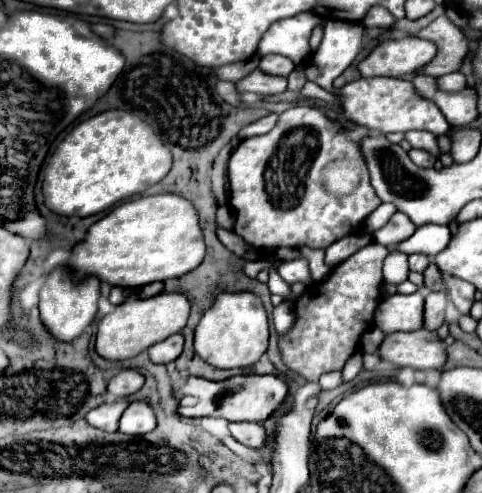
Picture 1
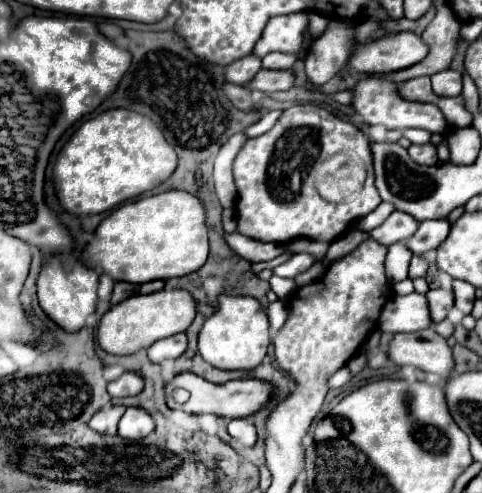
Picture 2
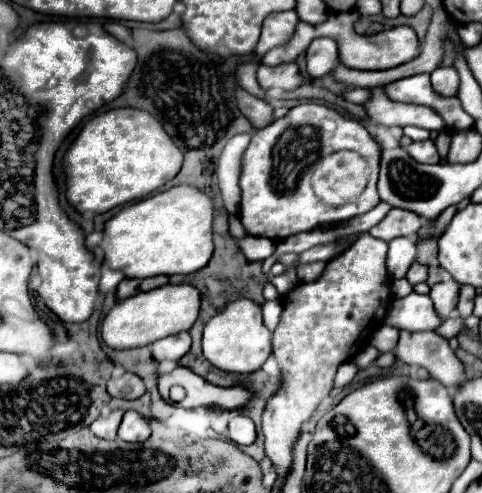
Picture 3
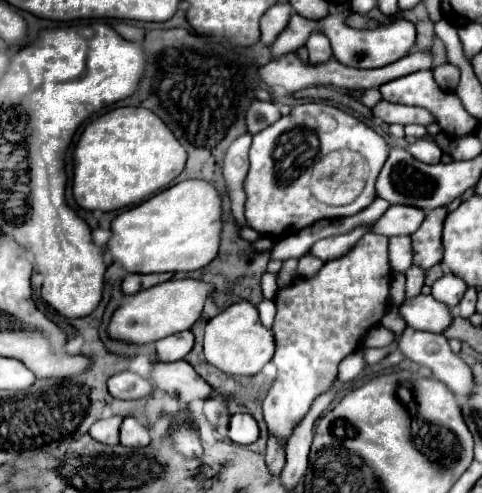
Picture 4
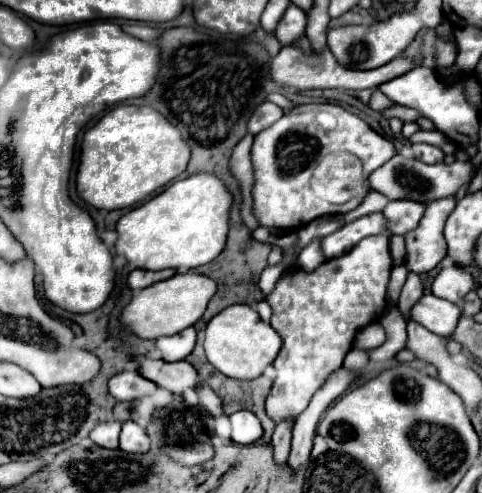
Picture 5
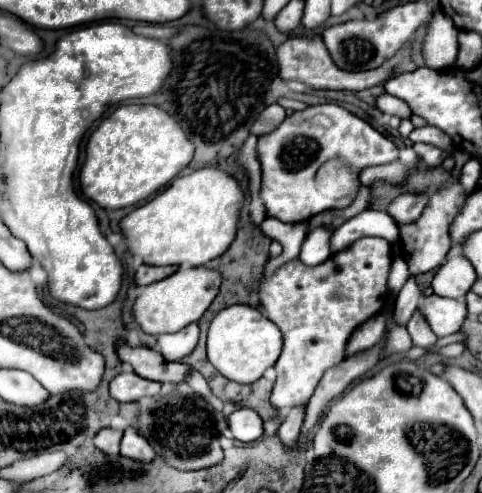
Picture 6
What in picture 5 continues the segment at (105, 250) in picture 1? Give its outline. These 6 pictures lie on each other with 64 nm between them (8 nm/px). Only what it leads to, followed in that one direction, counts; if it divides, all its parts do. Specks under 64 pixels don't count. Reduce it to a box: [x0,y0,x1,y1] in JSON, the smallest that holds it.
[116,172,232,270]

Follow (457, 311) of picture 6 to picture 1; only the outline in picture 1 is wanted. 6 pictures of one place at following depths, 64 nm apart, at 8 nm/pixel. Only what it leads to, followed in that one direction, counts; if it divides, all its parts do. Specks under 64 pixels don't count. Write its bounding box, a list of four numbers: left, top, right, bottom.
[374,292,424,334]

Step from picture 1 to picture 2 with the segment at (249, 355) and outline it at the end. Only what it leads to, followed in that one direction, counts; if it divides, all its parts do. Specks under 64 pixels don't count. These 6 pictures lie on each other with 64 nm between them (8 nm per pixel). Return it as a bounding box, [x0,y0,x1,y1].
[198,296,268,370]

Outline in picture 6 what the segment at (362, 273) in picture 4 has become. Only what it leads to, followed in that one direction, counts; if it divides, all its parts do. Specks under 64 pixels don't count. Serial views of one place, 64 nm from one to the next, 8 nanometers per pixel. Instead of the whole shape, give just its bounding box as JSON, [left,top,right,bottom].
[258,238,392,410]

